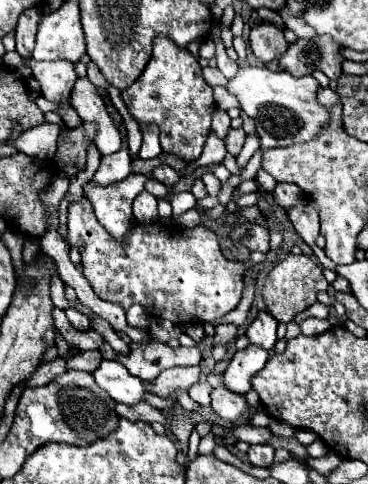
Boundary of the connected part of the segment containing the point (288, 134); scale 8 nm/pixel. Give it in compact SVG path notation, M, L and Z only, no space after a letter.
M242 66L238 70L238 74L232 80L228 80L226 88L232 96L236 96L240 110L244 114L248 114L254 120L260 120L260 122L256 122L256 128L258 128L258 136L262 140L262 146L250 158L250 162L242 170L242 174L232 175L228 182L222 185L218 198L220 200L219 206L224 207L230 201L235 187L244 180L250 180L256 176L256 172L262 164L262 152L264 150L278 148L278 146L290 146L290 144L298 144L298 142L308 142L328 122L328 112L316 102L316 90L320 86L312 76L294 78L288 72L272 72L266 66Z

